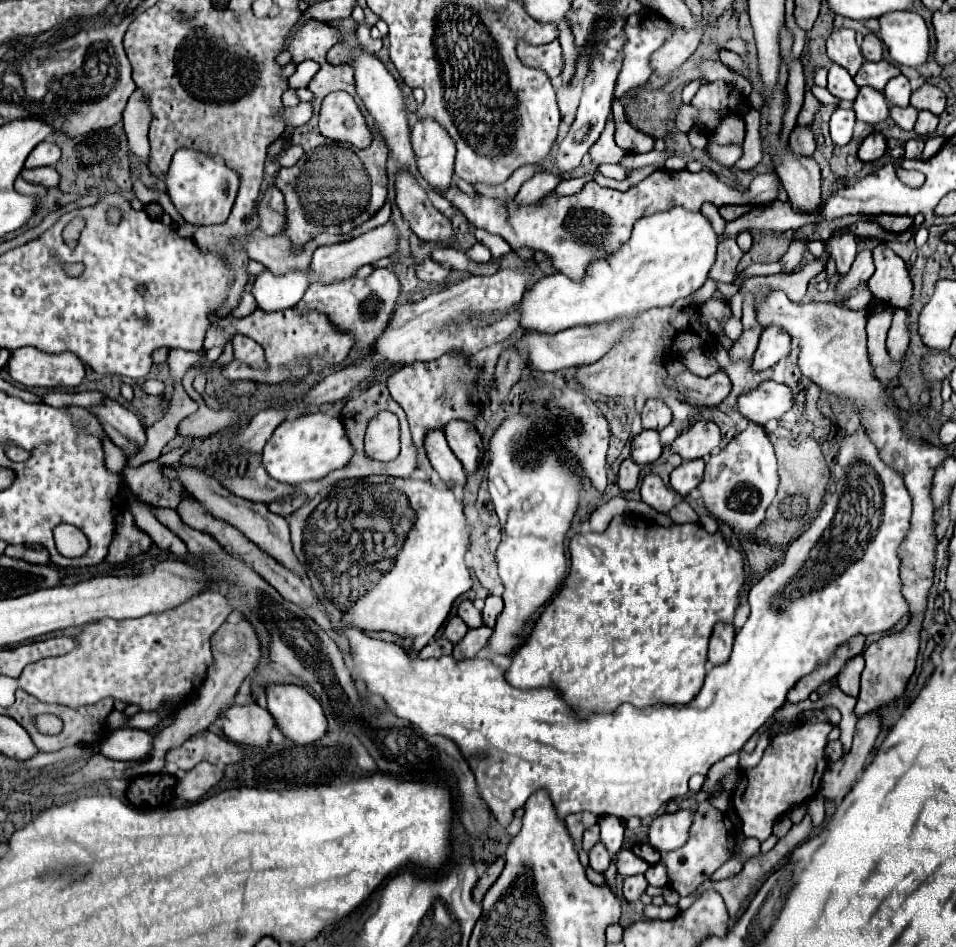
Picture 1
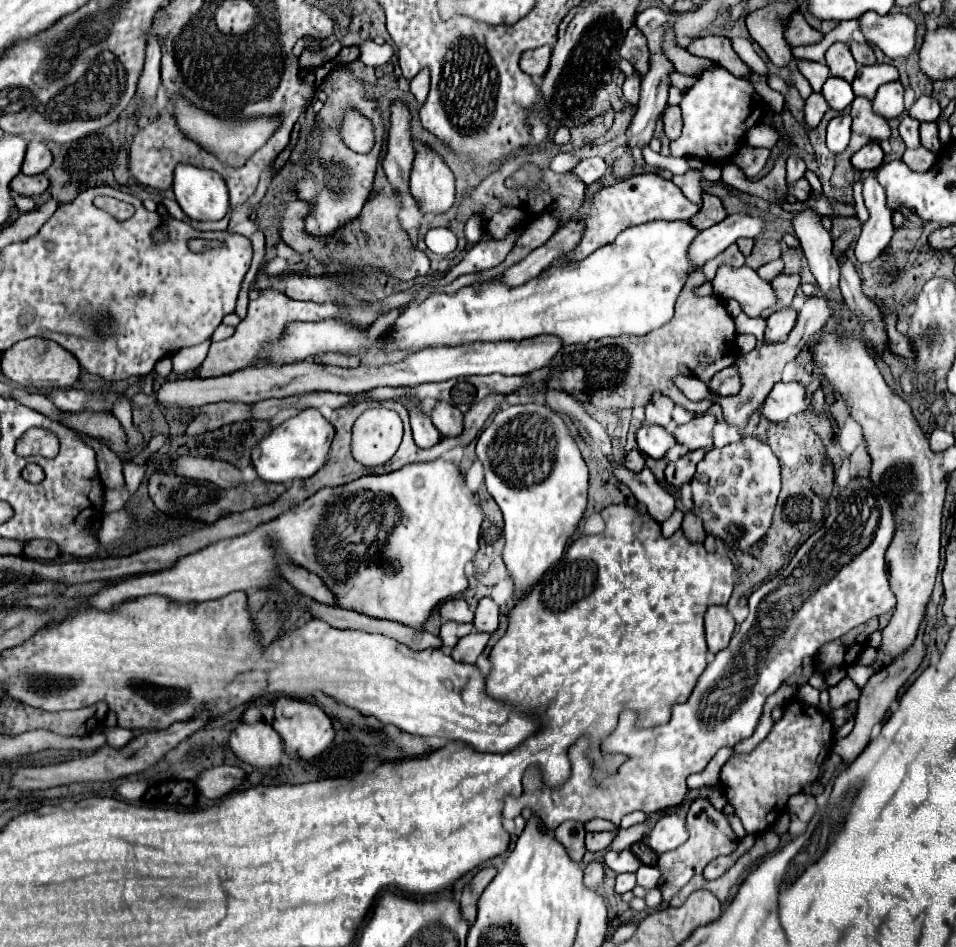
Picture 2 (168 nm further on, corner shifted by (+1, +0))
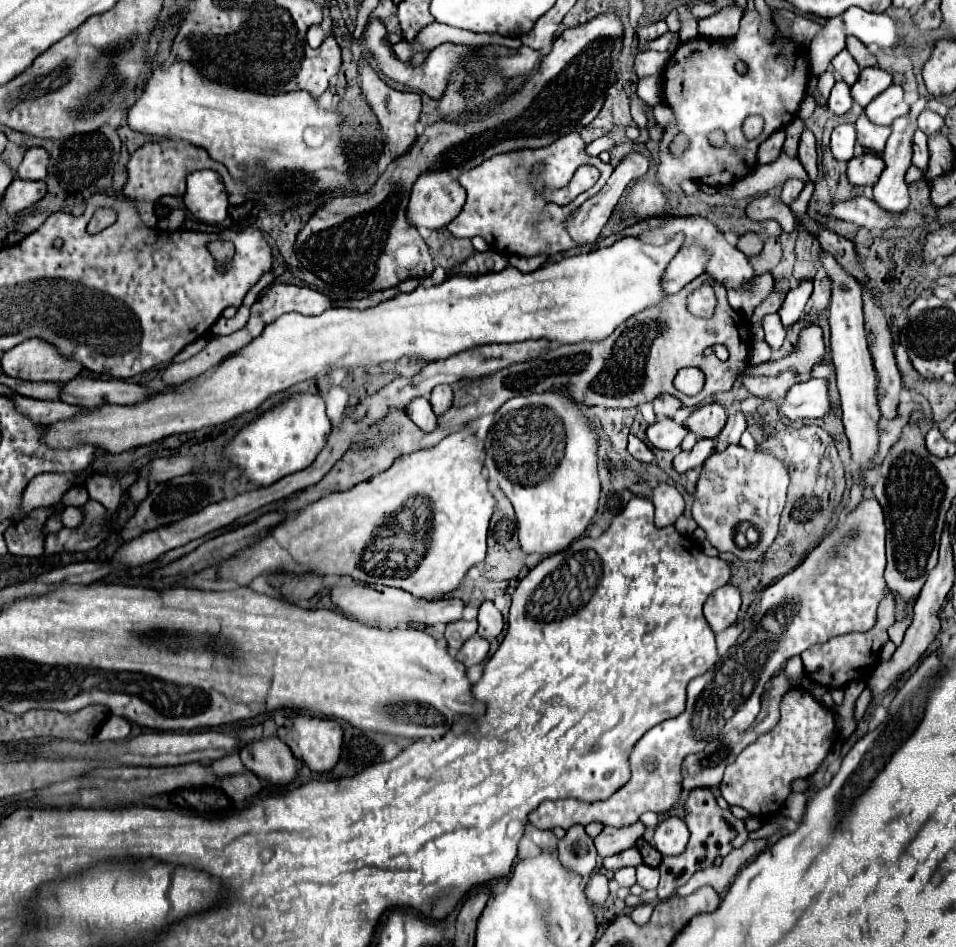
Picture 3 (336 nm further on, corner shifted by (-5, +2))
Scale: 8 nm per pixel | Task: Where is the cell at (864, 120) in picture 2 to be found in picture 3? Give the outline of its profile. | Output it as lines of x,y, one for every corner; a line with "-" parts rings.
862,114
856,122
856,132
858,132
858,142
866,148
866,152
874,152
874,154
882,154
886,140
890,136
890,128
888,126
876,126
872,124
866,114

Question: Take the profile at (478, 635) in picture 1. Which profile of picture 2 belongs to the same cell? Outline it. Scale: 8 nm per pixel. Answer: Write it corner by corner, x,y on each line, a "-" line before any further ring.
476,630
470,632
468,636
460,638
460,642
452,648
452,658
456,658
458,662
476,664
476,658
482,654
488,640
490,640
488,632
476,632

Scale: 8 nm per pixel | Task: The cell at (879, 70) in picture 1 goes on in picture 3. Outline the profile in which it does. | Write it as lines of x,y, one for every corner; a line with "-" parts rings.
864,68
856,84
852,86
852,98
860,106
868,106
870,100
876,98
880,92
884,92
890,84
892,84
892,76
882,68

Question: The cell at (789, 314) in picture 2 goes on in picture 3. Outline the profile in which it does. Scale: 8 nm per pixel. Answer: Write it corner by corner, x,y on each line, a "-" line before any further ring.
800,280
800,284
796,288
788,290
786,300
784,300
782,308
778,310
784,326
792,326
794,322
798,322
802,318
810,294
812,294
812,280

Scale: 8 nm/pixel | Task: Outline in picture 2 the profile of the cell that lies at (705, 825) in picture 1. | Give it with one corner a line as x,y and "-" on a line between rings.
696,798
692,802
688,816
686,816
686,830
690,834
688,842
682,844
678,850
660,854
660,858
658,858
658,868
662,872
662,876
658,880
658,888
666,902
670,902
688,884
688,880
694,874
702,874
702,870
706,868
708,862
712,862
714,858
718,858
722,854
732,854
738,846
738,838
732,832
728,818
722,812
718,812
706,798

